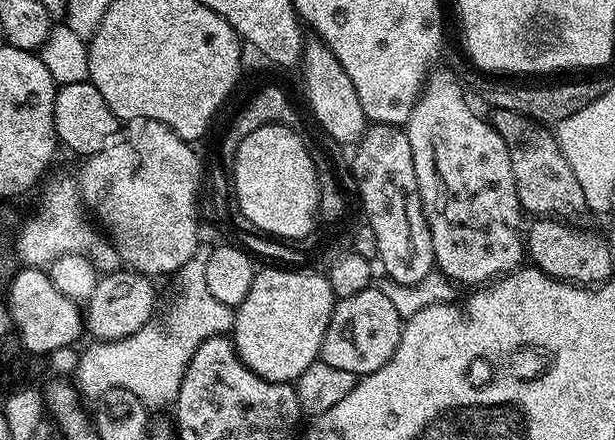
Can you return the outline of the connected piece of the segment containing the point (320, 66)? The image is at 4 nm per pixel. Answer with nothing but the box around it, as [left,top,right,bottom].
[302,41,369,144]

